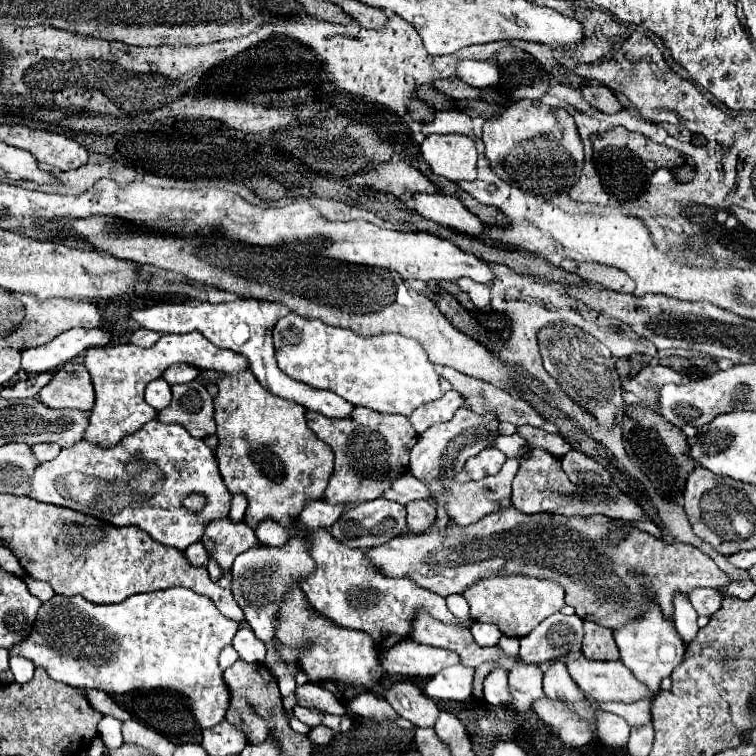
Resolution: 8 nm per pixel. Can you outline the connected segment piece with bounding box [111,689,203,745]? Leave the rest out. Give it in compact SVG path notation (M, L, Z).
M139 689L139 691L129 691L123 695L111 695L113 701L125 709L133 719L139 719L139 723L147 725L149 729L161 733L165 739L169 739L175 745L183 743L201 743L201 727L197 725L189 701L185 695L171 691L171 689Z

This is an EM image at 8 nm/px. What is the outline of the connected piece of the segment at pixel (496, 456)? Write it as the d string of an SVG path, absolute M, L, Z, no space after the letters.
M489 447L489 449L481 451L479 455L471 457L471 459L465 463L463 471L455 473L453 479L455 479L457 483L463 483L463 481L473 481L473 479L483 479L483 477L487 477L487 475L497 475L499 469L501 469L501 465L505 463L505 459L507 459L507 457L505 457L501 451Z

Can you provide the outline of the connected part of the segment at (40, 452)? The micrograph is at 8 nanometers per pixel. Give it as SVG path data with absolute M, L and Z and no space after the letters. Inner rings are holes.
M39 443L39 445L33 445L31 449L35 451L35 457L41 459L41 461L51 461L61 451L61 447L57 443Z

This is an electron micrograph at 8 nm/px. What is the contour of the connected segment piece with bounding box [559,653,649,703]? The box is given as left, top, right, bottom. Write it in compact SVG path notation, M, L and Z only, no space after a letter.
M577 653L573 657L571 655L565 655L559 661L567 667L571 679L579 685L579 689L587 697L591 697L591 699L595 699L599 703L605 703L605 701L633 703L633 701L639 701L639 699L643 699L643 697L649 695L647 687L643 687L643 683L639 683L635 679L635 675L621 661L591 661L585 655L581 655L581 653Z

